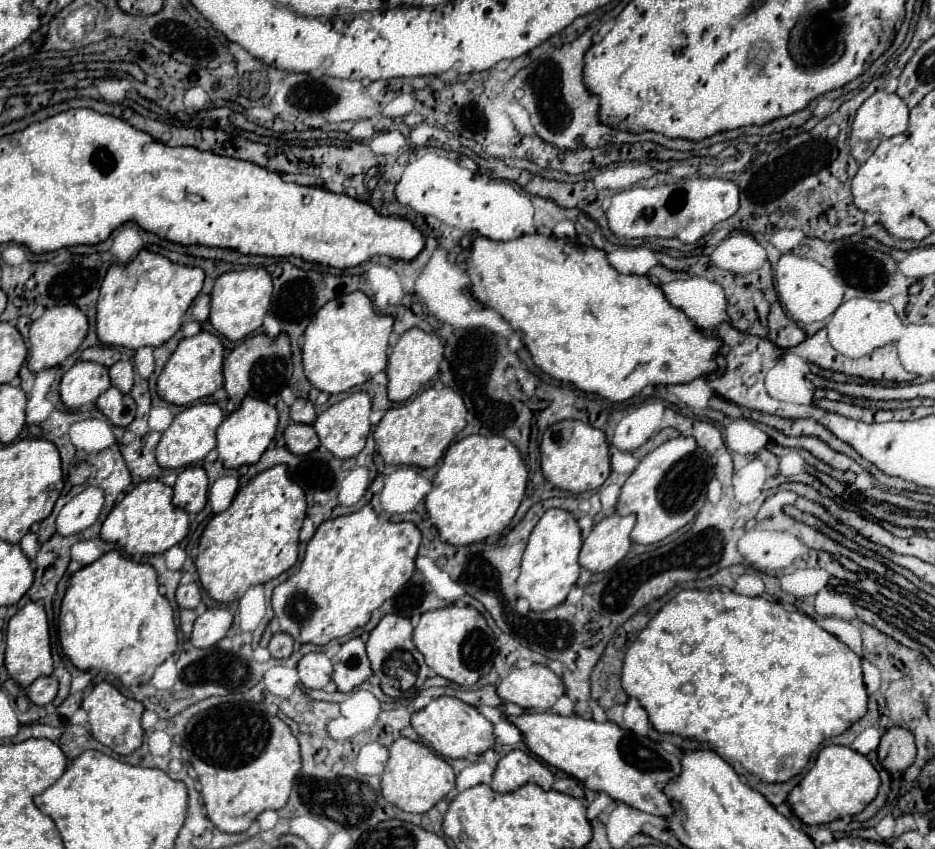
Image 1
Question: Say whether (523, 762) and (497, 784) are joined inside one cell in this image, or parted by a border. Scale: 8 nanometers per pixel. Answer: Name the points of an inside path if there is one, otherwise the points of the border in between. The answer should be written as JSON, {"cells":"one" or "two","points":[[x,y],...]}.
{"cells":"one","points":[[518,755],[512,759],[512,775]]}

